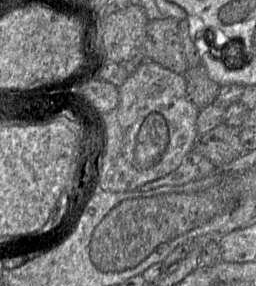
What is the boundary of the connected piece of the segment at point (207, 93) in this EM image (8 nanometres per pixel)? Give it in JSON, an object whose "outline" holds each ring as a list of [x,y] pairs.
{"outline":[[[202,63],[189,67],[183,76],[188,98],[198,109],[203,109],[215,102],[220,85],[209,77]]]}

